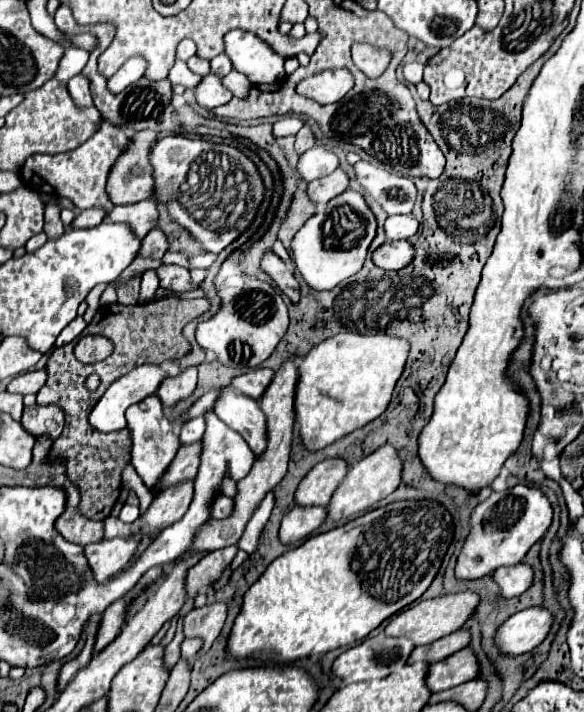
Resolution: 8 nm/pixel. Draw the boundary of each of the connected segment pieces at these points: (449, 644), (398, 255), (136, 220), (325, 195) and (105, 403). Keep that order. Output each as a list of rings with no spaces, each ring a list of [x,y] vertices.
[[[457,630],[441,640],[435,640],[433,644],[427,644],[427,646],[419,646],[413,650],[409,662],[427,662],[427,664],[433,664],[433,662],[439,662],[439,660],[445,660],[447,656],[467,648],[471,642],[471,634],[467,630]]]
[[[409,240],[385,242],[373,254],[373,262],[383,270],[401,270],[407,264],[411,264],[413,258],[415,258],[415,248]]]
[[[143,200],[139,204],[129,204],[129,206],[115,206],[105,220],[111,222],[127,222],[135,230],[137,238],[143,238],[151,228],[157,226],[159,220],[159,210],[155,200]]]
[[[337,168],[333,174],[325,176],[325,178],[319,178],[319,180],[313,180],[309,184],[309,198],[317,204],[325,204],[327,200],[339,196],[341,192],[345,192],[349,188],[349,176],[345,170]]]
[[[143,364],[121,376],[107,388],[101,396],[101,402],[93,408],[89,422],[99,432],[115,432],[127,428],[125,410],[131,404],[153,396],[161,382],[169,378],[169,372],[159,368],[157,364]]]

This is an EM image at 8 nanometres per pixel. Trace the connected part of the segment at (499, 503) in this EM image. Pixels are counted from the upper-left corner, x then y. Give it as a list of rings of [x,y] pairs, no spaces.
[[[519,484],[503,492],[493,492],[471,516],[471,532],[459,554],[455,576],[459,580],[475,580],[491,574],[499,566],[513,566],[521,562],[527,550],[547,532],[551,520],[553,508],[539,488]]]

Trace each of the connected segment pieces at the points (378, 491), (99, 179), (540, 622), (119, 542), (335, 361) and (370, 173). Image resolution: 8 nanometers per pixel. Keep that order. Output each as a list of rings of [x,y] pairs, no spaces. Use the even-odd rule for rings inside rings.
[[[391,444],[377,448],[373,454],[365,456],[363,460],[359,460],[357,464],[353,464],[349,468],[345,480],[335,490],[335,494],[329,502],[329,516],[327,518],[329,520],[343,520],[343,518],[351,518],[359,512],[371,510],[373,504],[377,504],[379,500],[387,498],[391,492],[397,490],[397,486],[401,484],[401,472],[403,472],[403,462],[401,462],[397,450]]]
[[[101,120],[97,132],[77,150],[57,154],[57,156],[47,156],[47,154],[29,156],[19,170],[19,176],[25,186],[29,186],[37,192],[69,198],[77,206],[77,210],[87,210],[87,208],[111,210],[113,204],[107,198],[105,182],[107,182],[107,174],[109,174],[111,166],[115,164],[115,160],[119,158],[119,154],[127,146],[127,142],[129,142],[129,138],[125,136],[125,132],[119,126],[115,126],[107,120]]]
[[[543,606],[525,608],[513,614],[495,634],[495,642],[503,654],[523,654],[537,648],[553,626],[553,614]]]
[[[133,534],[131,538],[113,538],[113,540],[99,540],[95,544],[87,544],[85,554],[95,578],[99,578],[99,582],[105,582],[117,572],[121,572],[131,562],[139,542],[141,536]]]
[[[343,332],[315,346],[299,364],[299,386],[295,392],[295,422],[301,434],[301,440],[307,450],[321,450],[333,444],[337,438],[363,428],[381,416],[389,402],[397,380],[403,374],[409,356],[409,342],[405,338],[389,336],[385,332]]]
[[[357,162],[357,180],[363,188],[375,196],[387,214],[411,214],[417,198],[415,184],[399,174],[381,170],[369,162]]]

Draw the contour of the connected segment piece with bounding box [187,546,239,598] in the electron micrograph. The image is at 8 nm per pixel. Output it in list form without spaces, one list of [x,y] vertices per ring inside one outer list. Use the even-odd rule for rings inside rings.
[[[227,546],[223,550],[213,550],[203,560],[199,560],[187,572],[187,596],[195,598],[209,584],[215,584],[221,578],[223,570],[233,562],[237,550],[239,550],[237,546]]]

